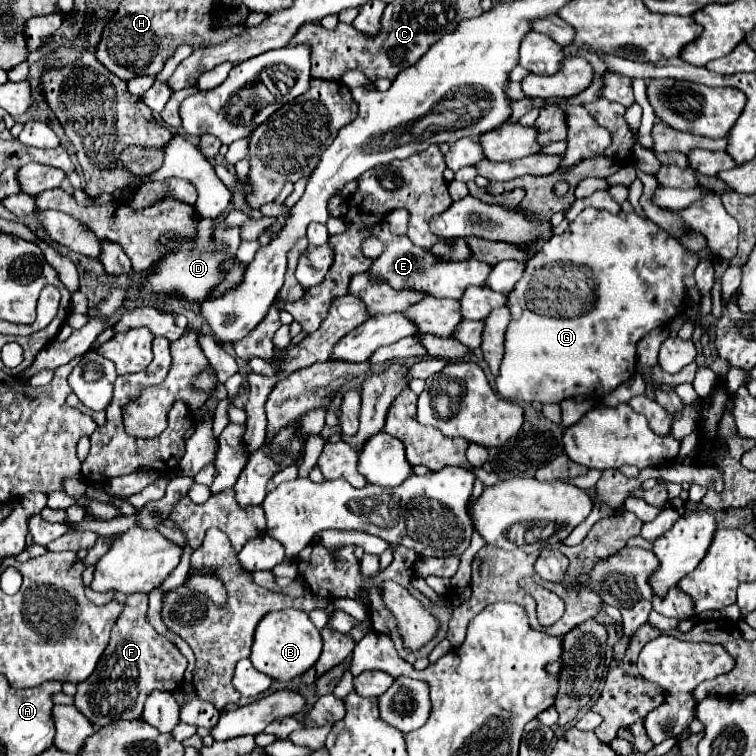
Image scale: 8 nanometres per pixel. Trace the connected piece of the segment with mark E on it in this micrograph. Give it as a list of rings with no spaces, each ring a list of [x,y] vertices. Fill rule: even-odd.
[[[379,223],[373,229],[373,235],[387,243],[387,249],[381,257],[375,259],[373,267],[369,269],[375,279],[385,279],[391,287],[411,287],[417,291],[425,291],[433,297],[451,297],[461,299],[465,289],[469,285],[485,285],[487,277],[491,273],[491,265],[481,263],[477,259],[469,259],[467,263],[441,263],[439,259],[433,259],[433,255],[427,253],[423,247],[415,247],[405,235],[393,235],[387,229],[387,223]]]

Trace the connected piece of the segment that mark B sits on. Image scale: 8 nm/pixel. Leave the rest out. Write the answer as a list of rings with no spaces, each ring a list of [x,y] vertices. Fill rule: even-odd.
[[[283,609],[267,613],[255,629],[251,663],[257,671],[271,675],[277,681],[289,681],[297,675],[303,675],[319,659],[319,655],[321,655],[321,635],[305,611]]]

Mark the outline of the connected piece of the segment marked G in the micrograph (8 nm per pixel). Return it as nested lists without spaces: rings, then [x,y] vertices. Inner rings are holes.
[[[587,207],[573,223],[569,223],[569,229],[563,235],[553,235],[549,241],[545,241],[541,251],[537,251],[527,261],[523,279],[507,295],[509,311],[511,311],[511,323],[507,327],[507,333],[505,333],[503,363],[501,363],[501,369],[499,369],[499,377],[495,379],[497,391],[501,393],[503,399],[509,399],[509,401],[519,401],[521,399],[521,401],[529,401],[529,403],[533,403],[533,401],[539,401],[539,403],[561,403],[563,399],[577,397],[577,395],[605,397],[609,391],[617,389],[621,383],[625,383],[625,379],[635,375],[635,345],[637,345],[637,341],[643,335],[647,335],[649,331],[667,325],[679,313],[679,309],[683,305],[683,299],[685,299],[683,277],[693,273],[697,263],[699,263],[697,255],[687,253],[685,247],[675,237],[671,237],[667,231],[663,231],[653,221],[649,221],[645,217],[639,217],[637,213],[609,215],[607,211]]]

